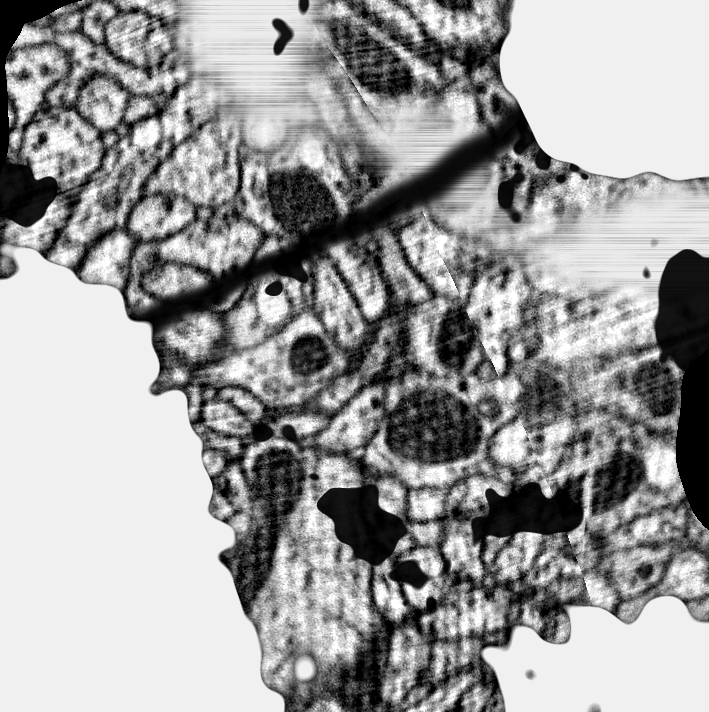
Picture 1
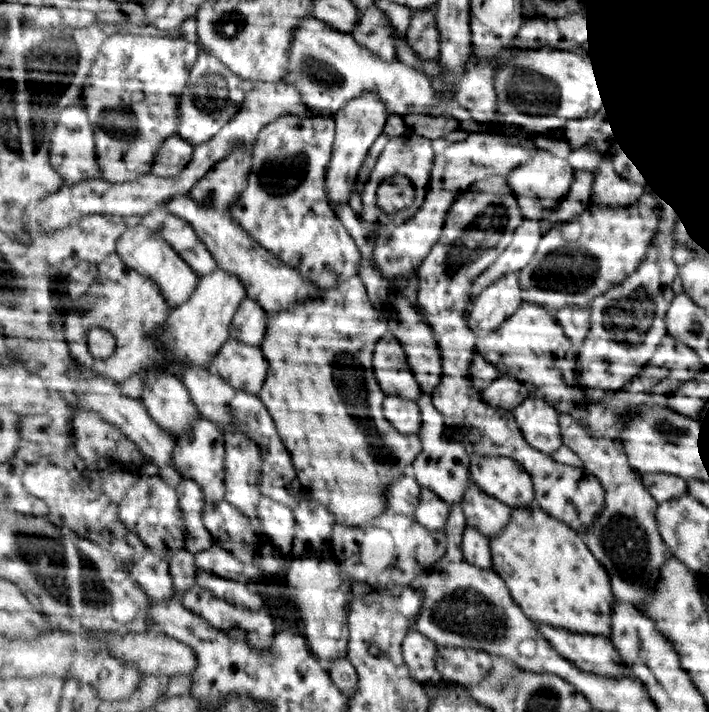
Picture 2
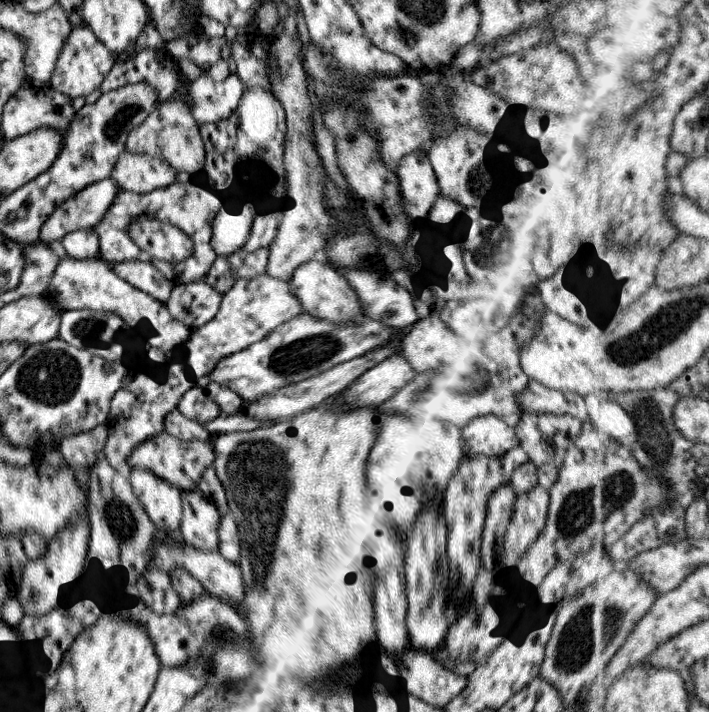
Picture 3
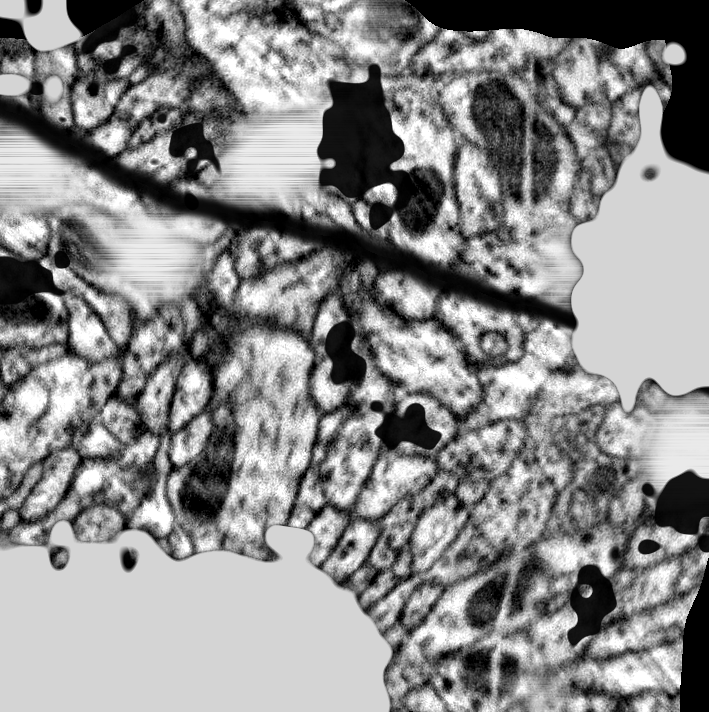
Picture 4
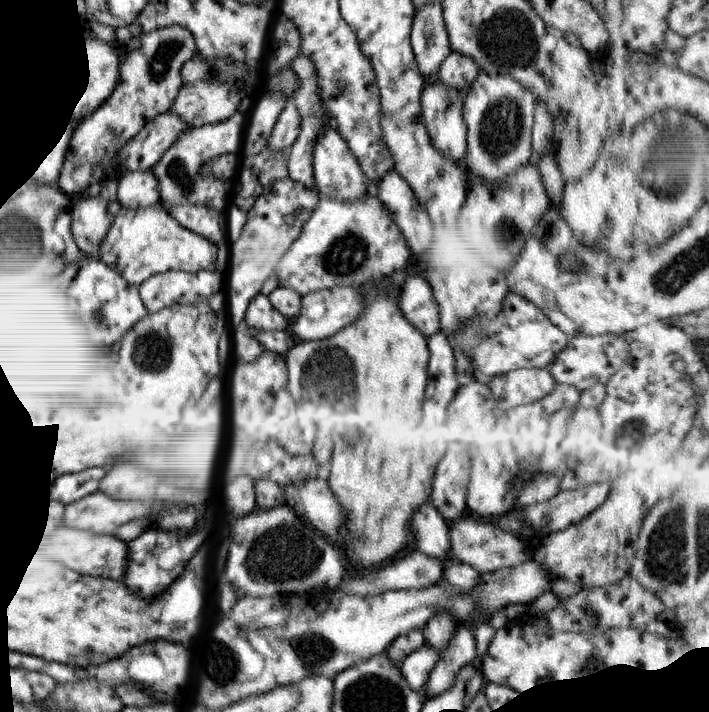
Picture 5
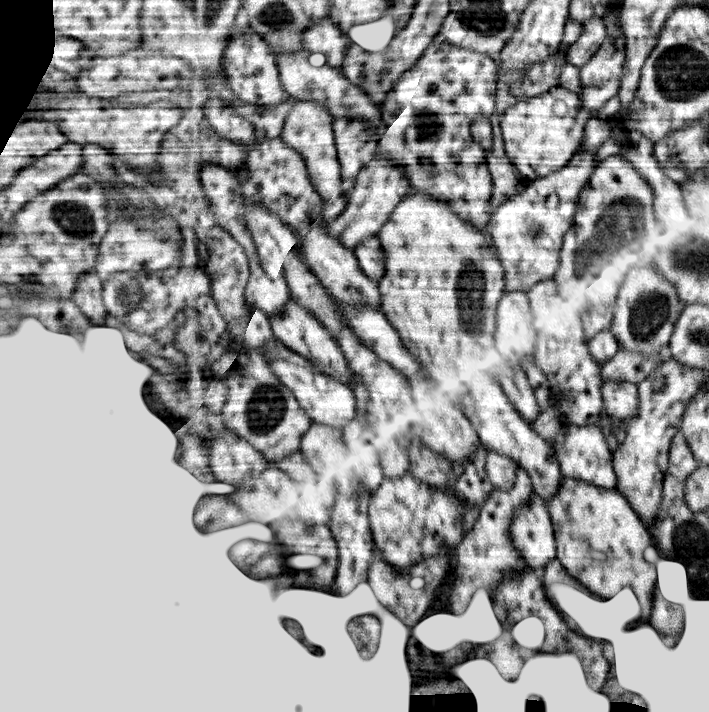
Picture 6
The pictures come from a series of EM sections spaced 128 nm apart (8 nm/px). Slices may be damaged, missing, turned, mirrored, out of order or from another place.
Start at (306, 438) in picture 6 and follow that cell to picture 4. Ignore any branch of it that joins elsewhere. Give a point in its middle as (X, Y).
(359, 540)

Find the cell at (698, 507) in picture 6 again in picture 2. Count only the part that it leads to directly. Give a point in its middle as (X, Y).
(663, 488)

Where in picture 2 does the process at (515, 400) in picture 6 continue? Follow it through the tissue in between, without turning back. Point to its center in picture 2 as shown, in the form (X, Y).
(403, 415)

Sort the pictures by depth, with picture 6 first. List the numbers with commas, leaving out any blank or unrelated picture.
6, 2, 4, 5, 3, 1

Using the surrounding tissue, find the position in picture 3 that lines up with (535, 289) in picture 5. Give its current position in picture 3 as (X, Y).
(509, 341)

